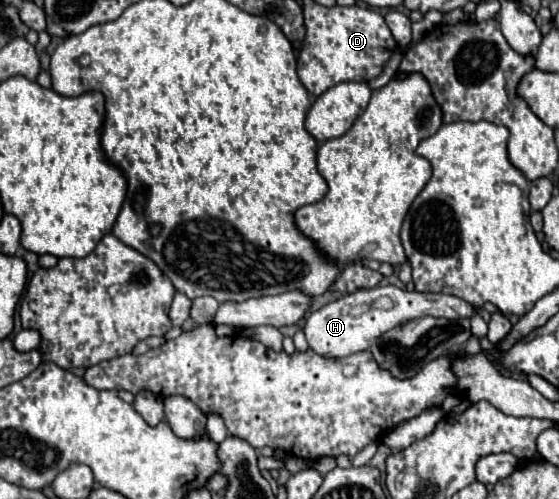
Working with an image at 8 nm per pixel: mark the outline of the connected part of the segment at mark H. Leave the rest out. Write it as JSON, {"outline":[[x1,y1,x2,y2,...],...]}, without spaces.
{"outline":[[377,285,373,289,357,289,355,293,347,293,341,299,335,299,321,309,313,311,305,321,305,337,309,347,327,357,347,357,357,351,369,349,383,333,389,329,417,317,433,315,433,317,471,317,475,311,473,307,457,299,453,295,443,293,419,293,419,291,405,291,395,285]]}

